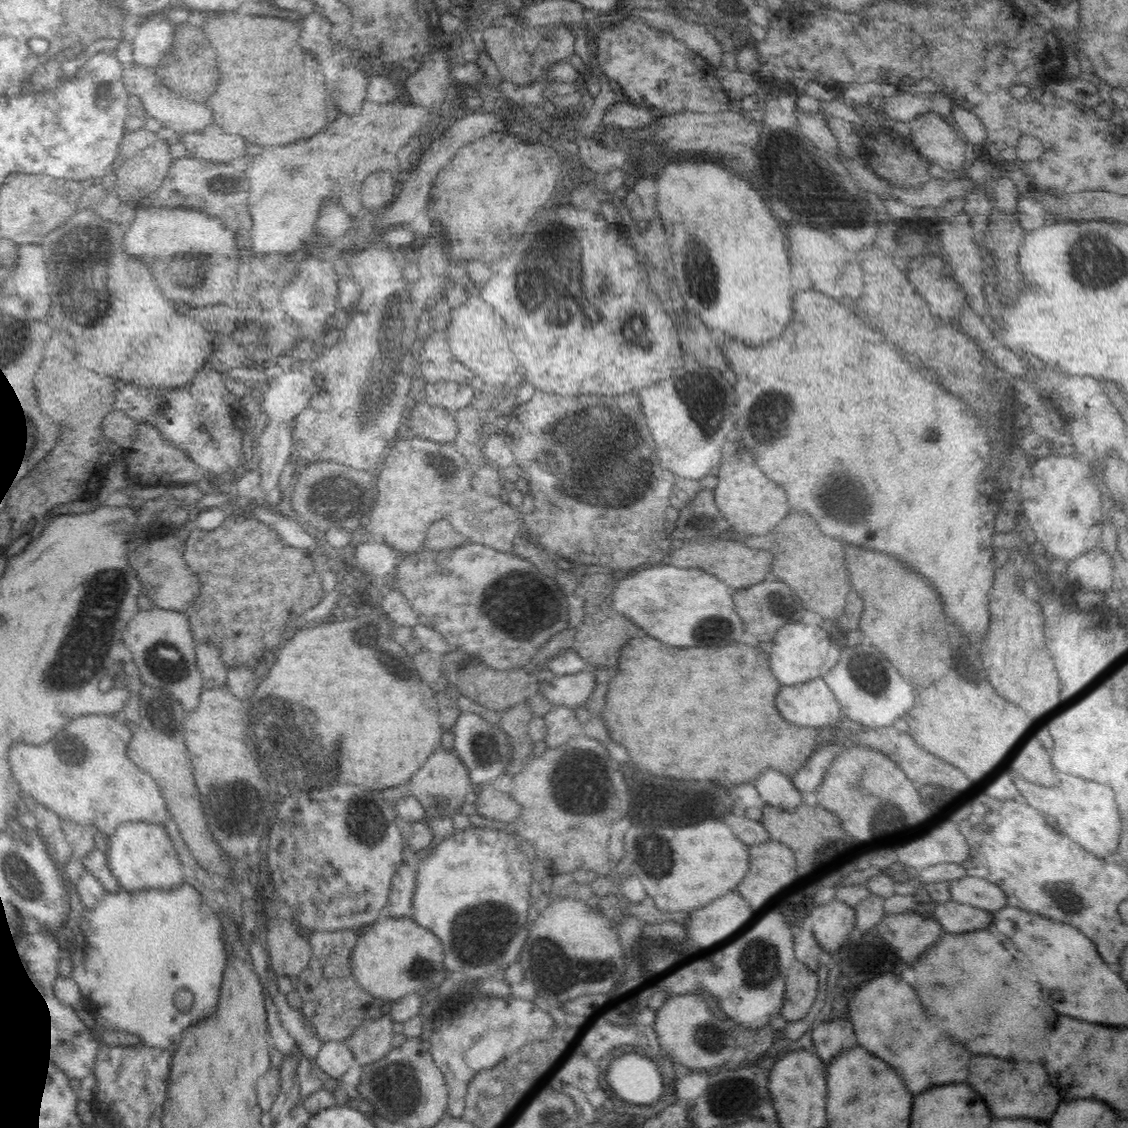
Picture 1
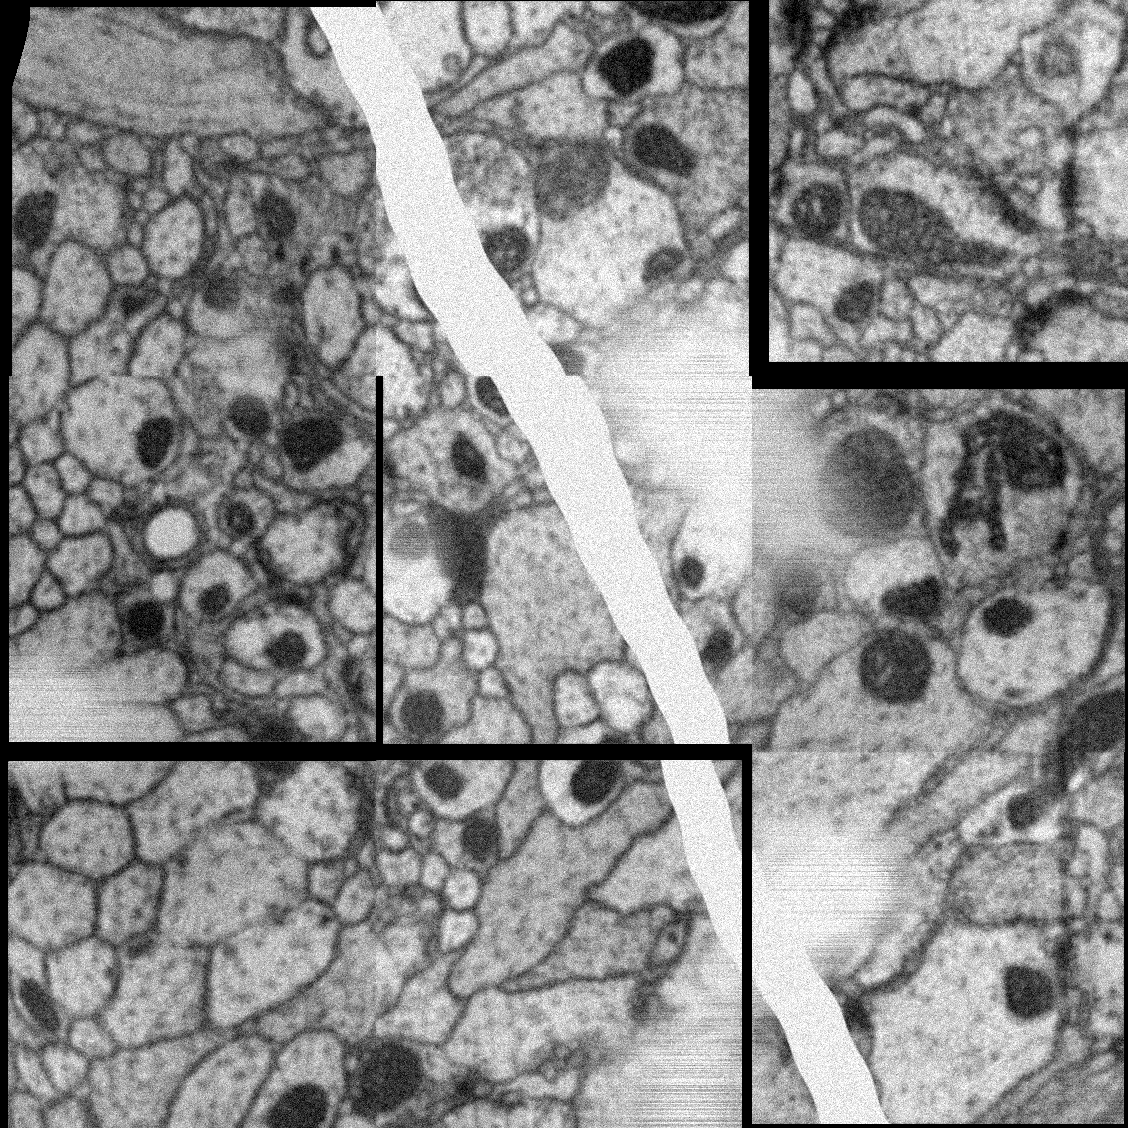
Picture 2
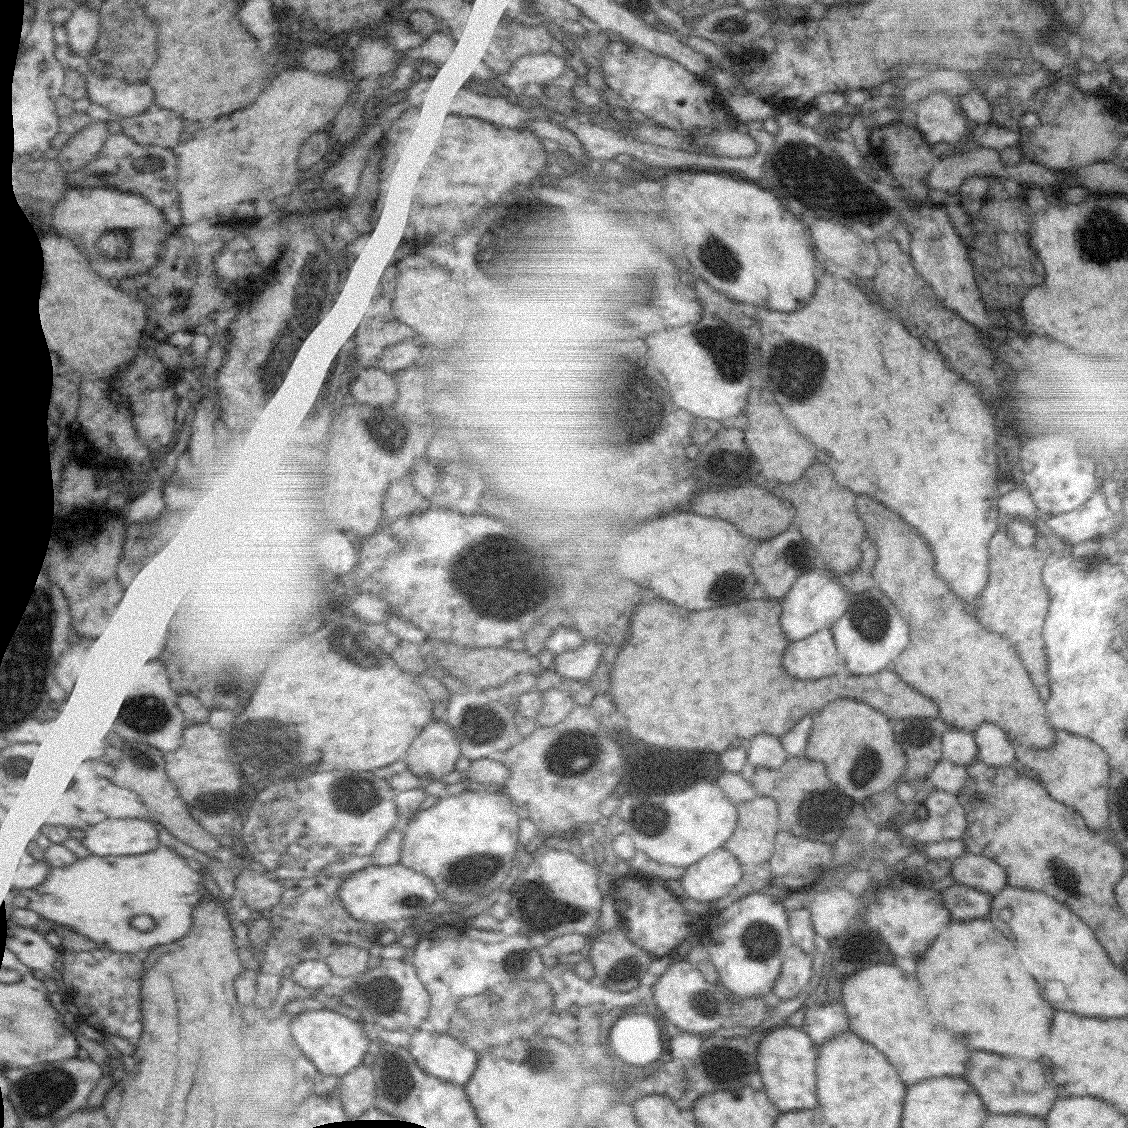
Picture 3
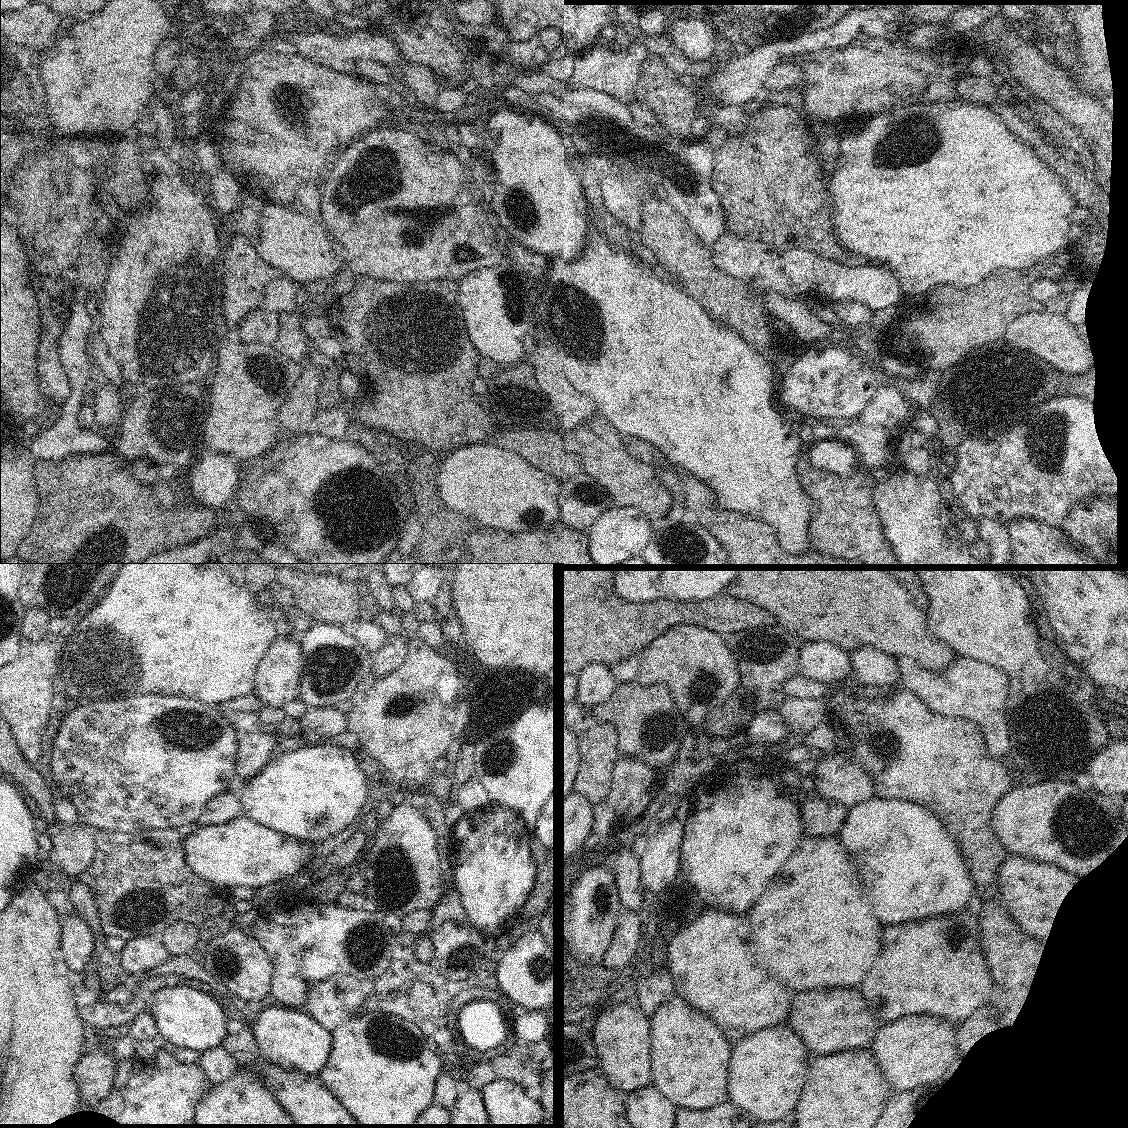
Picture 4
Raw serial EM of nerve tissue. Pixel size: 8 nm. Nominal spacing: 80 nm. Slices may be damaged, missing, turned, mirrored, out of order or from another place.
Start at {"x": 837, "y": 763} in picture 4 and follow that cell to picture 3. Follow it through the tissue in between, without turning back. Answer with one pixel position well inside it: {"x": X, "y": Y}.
{"x": 982, "y": 873}

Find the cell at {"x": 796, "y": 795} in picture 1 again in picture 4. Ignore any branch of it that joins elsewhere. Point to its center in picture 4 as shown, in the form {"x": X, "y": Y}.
{"x": 595, "y": 683}

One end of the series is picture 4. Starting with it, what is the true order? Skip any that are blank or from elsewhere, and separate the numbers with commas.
4, 2, 3, 1

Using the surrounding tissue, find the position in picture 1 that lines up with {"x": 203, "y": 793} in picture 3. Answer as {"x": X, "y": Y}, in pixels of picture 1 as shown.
{"x": 223, "y": 788}

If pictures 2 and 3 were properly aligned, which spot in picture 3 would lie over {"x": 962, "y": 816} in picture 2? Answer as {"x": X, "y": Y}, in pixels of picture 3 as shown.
{"x": 948, "y": 308}

